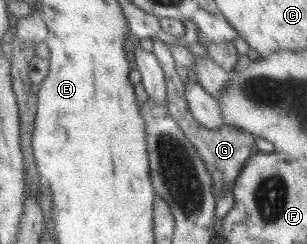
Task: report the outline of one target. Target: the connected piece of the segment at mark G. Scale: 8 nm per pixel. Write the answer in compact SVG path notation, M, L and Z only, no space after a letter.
M152 39L152 54L160 63L161 70L164 73L166 82L166 99L167 114L174 120L174 123L180 127L183 136L190 142L194 151L198 154L212 178L212 194L218 198L226 188L232 188L234 180L246 159L252 154L252 146L254 146L255 138L243 131L238 131L234 126L222 125L219 130L209 130L208 128L198 124L187 110L187 103L183 96L183 83L175 72L175 62L170 54L169 45L158 39Z

